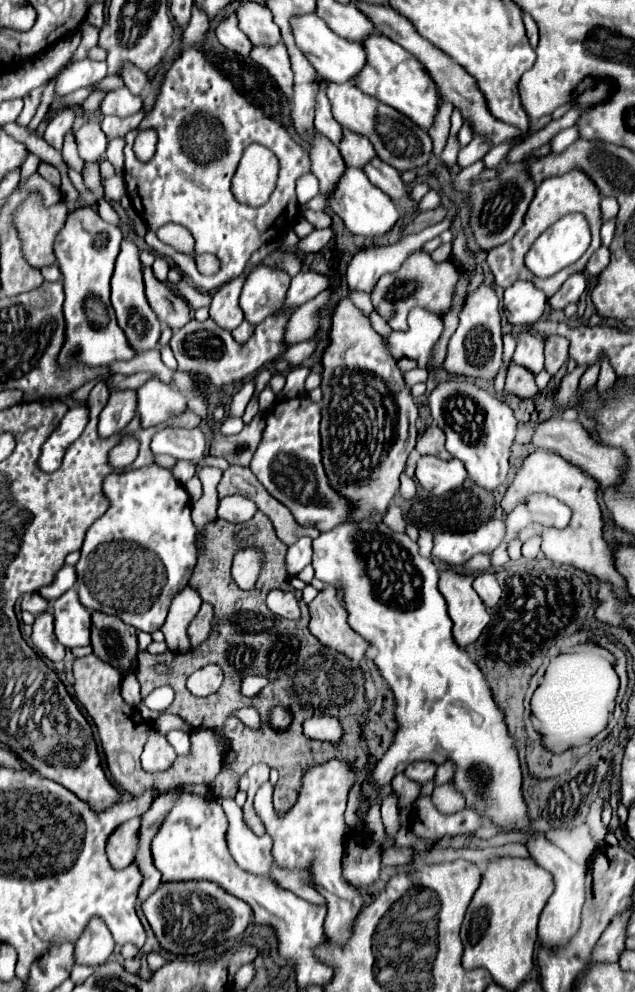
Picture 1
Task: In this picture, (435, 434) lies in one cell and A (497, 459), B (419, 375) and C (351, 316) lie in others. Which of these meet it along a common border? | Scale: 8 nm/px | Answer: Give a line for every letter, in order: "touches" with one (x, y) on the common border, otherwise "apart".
A: touches (444, 436)
B: apart
C: touches (416, 439)

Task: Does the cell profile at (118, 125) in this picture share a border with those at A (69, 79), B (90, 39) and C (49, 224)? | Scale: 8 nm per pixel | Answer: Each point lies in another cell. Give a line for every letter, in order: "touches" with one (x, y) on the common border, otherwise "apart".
A: apart
B: apart
C: apart

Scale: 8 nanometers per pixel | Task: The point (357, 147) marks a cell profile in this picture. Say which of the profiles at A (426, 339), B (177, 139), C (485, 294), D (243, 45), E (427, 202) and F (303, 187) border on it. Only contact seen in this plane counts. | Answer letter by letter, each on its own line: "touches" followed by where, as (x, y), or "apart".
A: apart
B: touches (341, 156)
C: apart
D: apart
E: apart
F: apart

